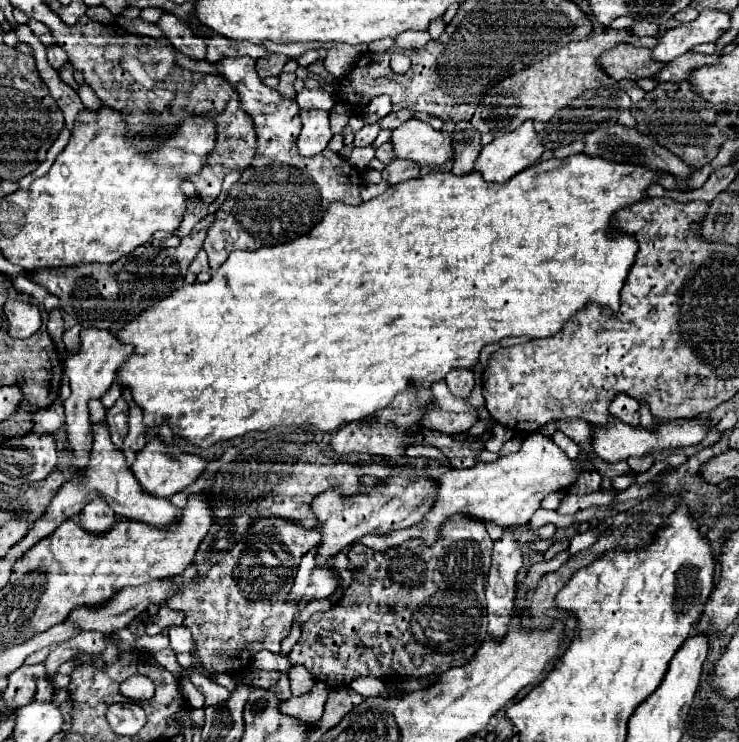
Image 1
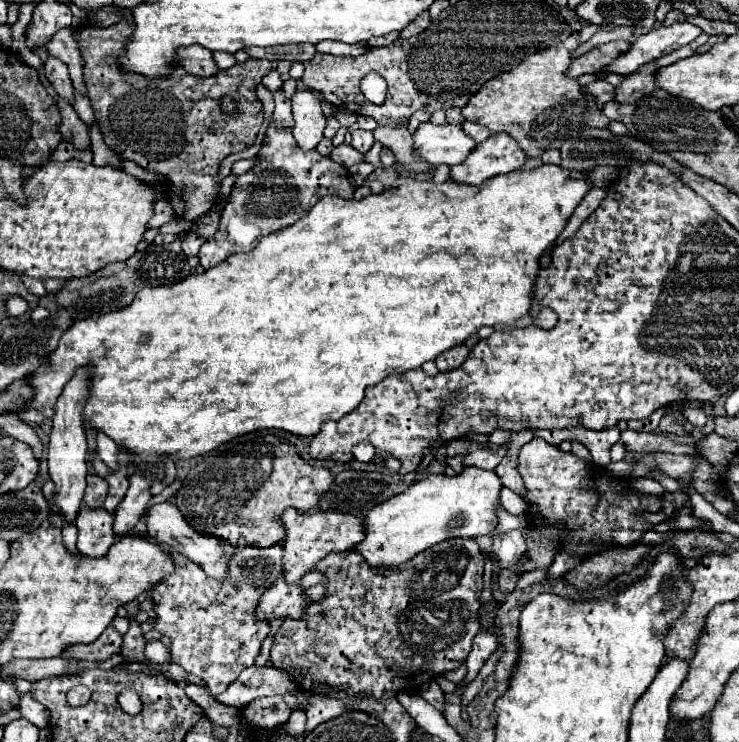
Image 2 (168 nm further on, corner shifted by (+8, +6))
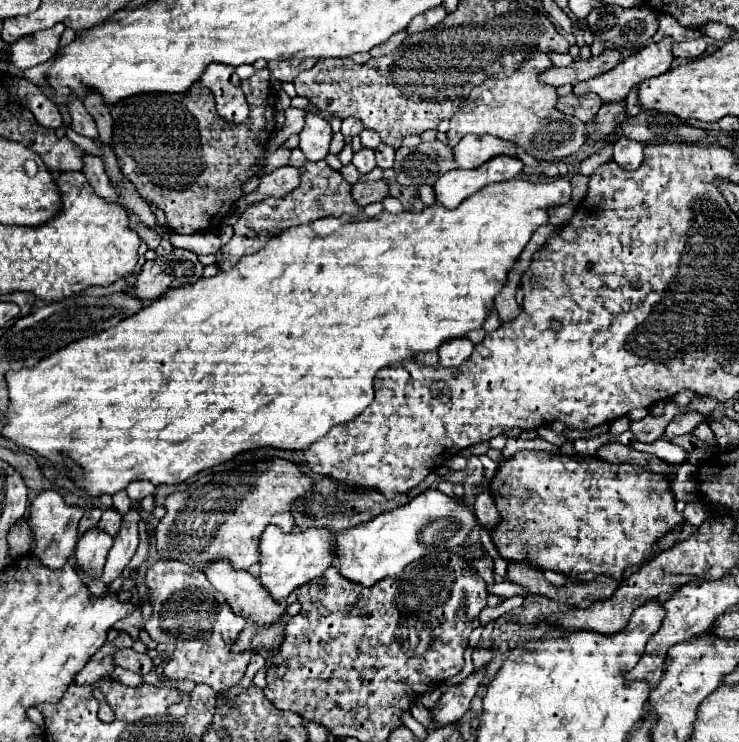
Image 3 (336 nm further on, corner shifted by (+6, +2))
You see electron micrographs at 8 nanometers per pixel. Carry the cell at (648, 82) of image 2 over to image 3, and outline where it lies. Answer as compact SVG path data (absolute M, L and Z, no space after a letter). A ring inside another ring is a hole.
M609 102L601 104L595 120L585 124L585 136L593 142L607 140L615 128L625 120L625 102Z

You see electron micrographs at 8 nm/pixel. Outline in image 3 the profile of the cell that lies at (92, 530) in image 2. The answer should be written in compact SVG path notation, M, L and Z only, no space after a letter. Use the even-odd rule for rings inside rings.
M99 528L85 532L77 542L75 568L79 572L85 572L91 578L101 578L111 544L113 544L113 538Z

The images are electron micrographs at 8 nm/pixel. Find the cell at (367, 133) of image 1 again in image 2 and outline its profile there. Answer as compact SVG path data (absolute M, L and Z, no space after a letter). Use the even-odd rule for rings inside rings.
M355 130L355 132L351 132L351 136L353 136L351 146L353 146L355 150L363 152L363 154L365 154L365 152L373 146L373 142L375 142L375 138L373 138L373 134L371 134L369 130Z

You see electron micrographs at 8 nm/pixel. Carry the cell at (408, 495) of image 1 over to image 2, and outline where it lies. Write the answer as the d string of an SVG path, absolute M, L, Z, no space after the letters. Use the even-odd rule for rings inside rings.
M287 508L283 512L283 526L287 528L287 534L283 538L285 546L285 580L289 584L295 584L303 578L305 572L313 570L319 560L323 560L329 552L343 552L351 550L357 542L365 538L365 524L363 518L355 514L345 514L345 512L323 512L323 510L313 510L311 512L299 512L295 508Z

